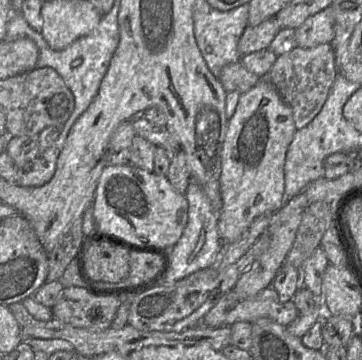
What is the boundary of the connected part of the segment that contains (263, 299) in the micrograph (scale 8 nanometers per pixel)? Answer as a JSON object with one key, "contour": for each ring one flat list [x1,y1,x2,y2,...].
{"contour":[[268,286,252,298,239,301,226,315,224,325,231,326,240,321,254,322,267,317,287,326,297,316,298,310,292,300,282,302,276,290]]}

